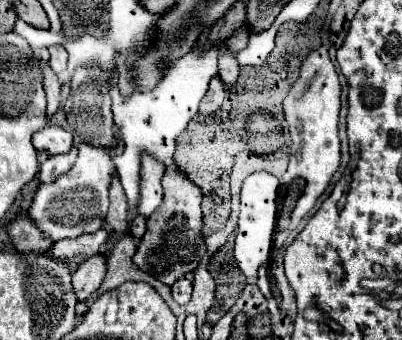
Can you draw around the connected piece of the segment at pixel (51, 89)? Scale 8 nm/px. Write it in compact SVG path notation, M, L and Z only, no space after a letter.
M44 63L42 71L44 71L44 81L42 81L42 85L44 85L44 91L46 91L46 101L48 101L46 115L52 117L52 115L56 113L56 109L60 107L60 81L58 81L58 77L52 73L52 69L50 69L48 63Z

